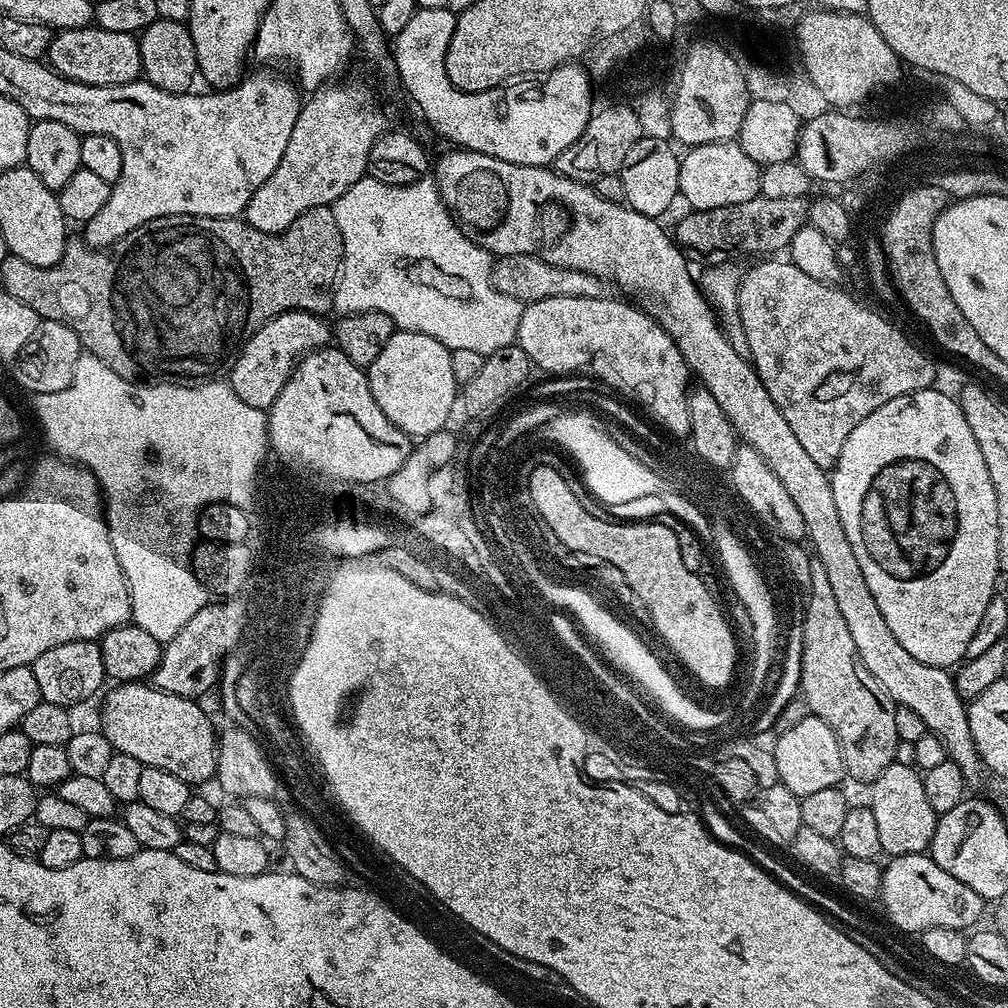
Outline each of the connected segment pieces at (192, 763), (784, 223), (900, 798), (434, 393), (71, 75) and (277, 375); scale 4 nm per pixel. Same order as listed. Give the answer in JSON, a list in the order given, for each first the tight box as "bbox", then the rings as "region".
[{"bbox":[98,682,217,786],"region":[[[120,682],[112,689],[109,687],[103,693],[104,705],[100,708],[100,724],[98,724],[99,731],[103,732],[104,737],[110,742],[110,746],[117,752],[122,754],[130,754],[130,758],[138,758],[138,762],[144,765],[145,768],[157,768],[158,770],[166,770],[169,774],[174,774],[177,778],[182,778],[182,782],[186,782],[190,786],[197,786],[196,784],[204,784],[213,779],[216,774],[216,751],[217,751],[217,729],[212,729],[212,720],[199,708],[199,703],[196,700],[187,700],[181,696],[175,696],[169,692],[164,692],[161,688],[153,686],[148,682]]]},{"bbox":[674,195,809,265],"region":[[[759,195],[750,202],[738,202],[735,206],[718,206],[714,210],[689,211],[676,224],[674,239],[681,252],[693,261],[701,260],[701,265],[726,264],[739,261],[739,256],[776,254],[787,249],[803,224],[809,223],[809,201],[798,198],[766,198]]]},{"bbox":[870,762,938,858],"region":[[[893,762],[890,766],[886,766],[886,770],[882,770],[882,774],[878,774],[876,780],[871,781],[870,788],[872,788],[870,807],[878,825],[878,835],[882,841],[881,853],[888,858],[918,854],[919,852],[927,853],[932,846],[938,813],[934,810],[934,806],[930,806],[930,802],[926,798],[923,775],[911,763]]]},{"bbox":[366,331,458,438],"region":[[[393,331],[386,346],[382,346],[382,354],[374,358],[366,371],[378,410],[409,438],[441,431],[452,416],[452,407],[457,407],[458,385],[450,367],[450,349],[442,346],[438,338],[430,338],[430,334]]]},{"bbox":[46,26,144,86],"region":[[[95,26],[57,31],[48,43],[46,63],[67,80],[90,86],[118,86],[131,80],[141,79],[144,71],[140,41],[133,33],[106,30]]]},{"bbox":[226,310,330,410],"region":[[[290,310],[278,314],[273,320],[262,325],[258,331],[251,333],[240,347],[240,353],[226,376],[234,394],[238,394],[238,398],[242,398],[246,406],[265,410],[271,408],[274,398],[282,394],[282,386],[286,386],[301,357],[329,343],[330,324],[324,320],[327,319],[315,312]]]}]

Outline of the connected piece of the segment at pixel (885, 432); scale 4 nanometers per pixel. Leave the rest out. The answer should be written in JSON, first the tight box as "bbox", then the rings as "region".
{"bbox":[830,386,1001,670],"region":[[[936,386],[923,388],[914,394],[894,398],[886,402],[886,406],[878,406],[878,410],[870,414],[870,418],[862,418],[862,422],[854,426],[850,438],[846,438],[846,446],[842,446],[842,454],[830,475],[834,506],[838,506],[842,530],[846,530],[846,538],[854,550],[854,558],[858,558],[858,566],[866,578],[866,586],[870,586],[870,594],[874,594],[874,602],[878,602],[878,610],[882,610],[882,618],[886,618],[890,634],[894,634],[894,638],[902,642],[906,654],[914,654],[918,662],[952,670],[965,659],[966,646],[970,646],[970,638],[974,638],[974,630],[978,630],[978,622],[982,622],[982,613],[997,591],[996,576],[1001,575],[998,566],[998,498],[994,498],[994,482],[990,482],[986,462],[982,462],[982,450],[978,450],[978,442],[974,442],[974,434],[966,423],[966,414],[962,414],[959,399],[955,395],[947,396],[938,389]]]}

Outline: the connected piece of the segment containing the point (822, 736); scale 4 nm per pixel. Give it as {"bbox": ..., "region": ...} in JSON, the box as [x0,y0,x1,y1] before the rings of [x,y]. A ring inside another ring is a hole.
{"bbox":[771,714,845,796],"region":[[[809,714],[798,726],[777,735],[775,740],[776,748],[773,747],[771,753],[777,764],[777,778],[779,783],[786,786],[786,790],[794,790],[796,796],[837,787],[841,783],[840,779],[845,779],[840,743],[834,730],[830,730],[822,718]]]}

